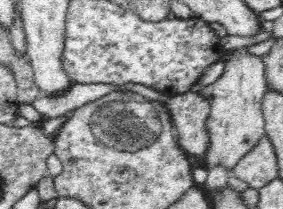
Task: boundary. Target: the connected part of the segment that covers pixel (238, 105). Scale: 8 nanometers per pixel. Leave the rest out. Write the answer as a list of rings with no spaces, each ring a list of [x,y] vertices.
[[[237,53],[231,61],[224,62],[225,70],[216,82],[200,88],[197,94],[208,102],[210,114],[205,119],[208,148],[203,154],[187,154],[192,171],[198,167],[212,170],[219,166],[233,170],[234,166],[265,138],[263,101],[267,91],[266,70],[262,59],[254,55]]]

